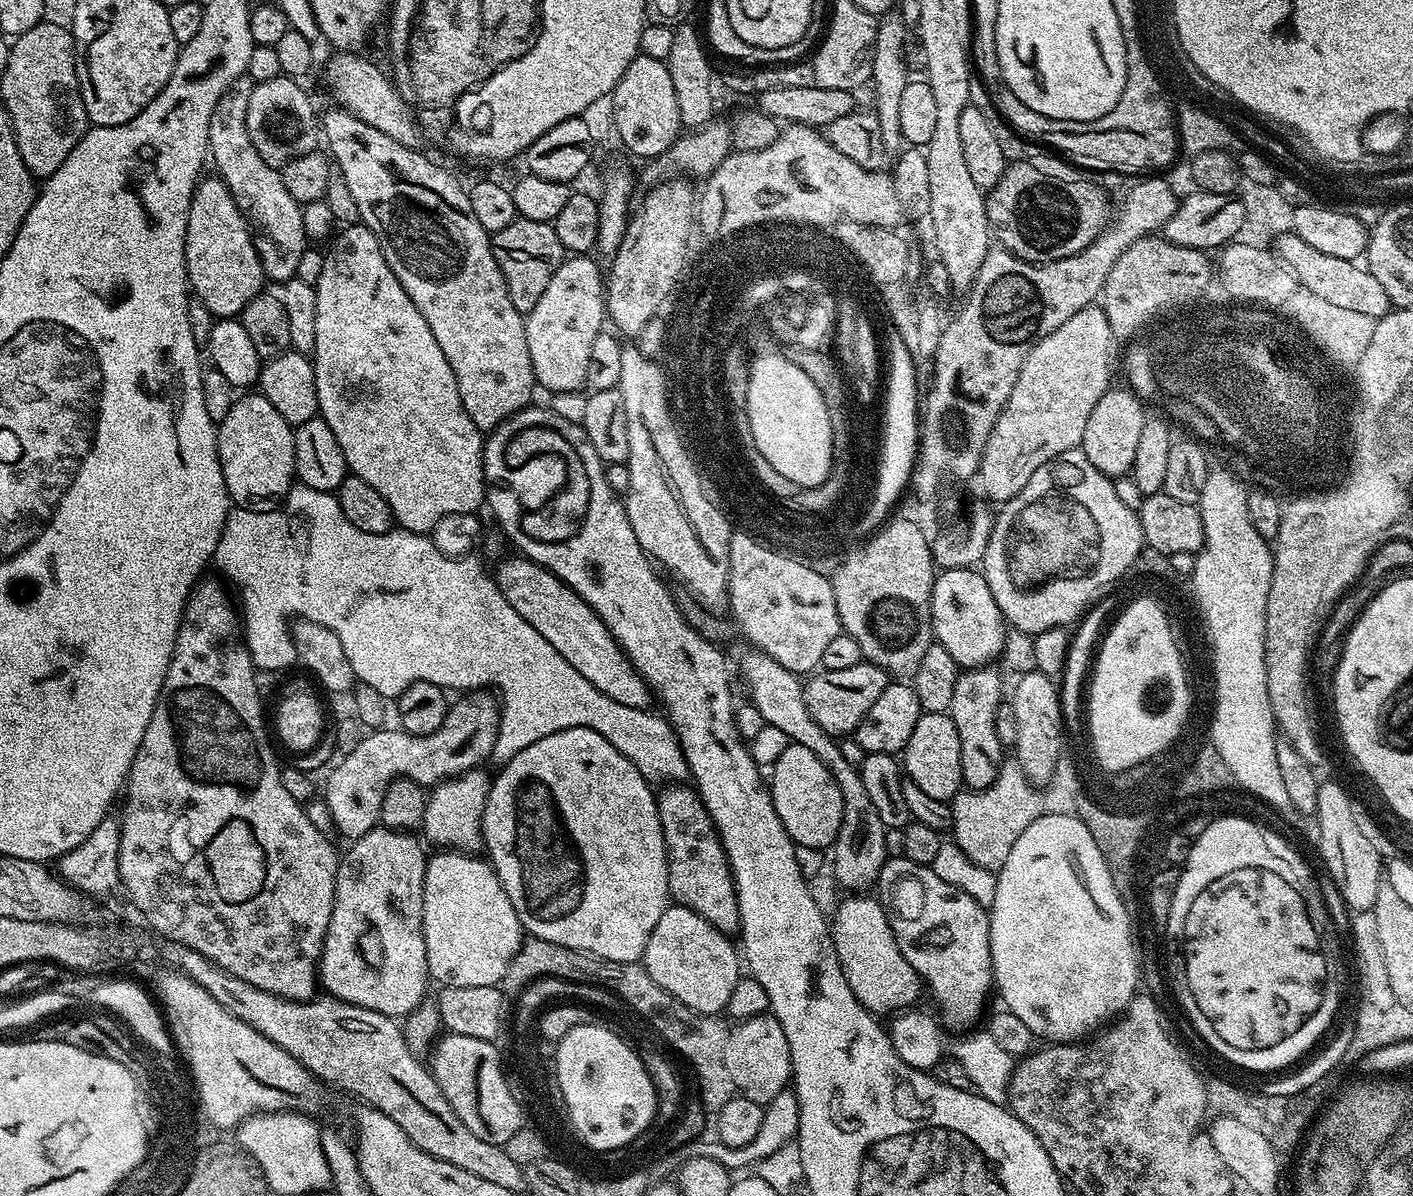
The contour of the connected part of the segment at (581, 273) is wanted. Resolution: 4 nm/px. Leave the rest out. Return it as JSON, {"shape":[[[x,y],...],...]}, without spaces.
{"shape":[[[572,254],[554,270],[542,298],[538,298],[534,310],[526,314],[526,347],[530,349],[530,362],[534,366],[536,383],[548,394],[557,392],[580,392],[588,382],[590,349],[594,338],[606,324],[606,284],[602,279],[602,268],[592,261],[588,254]]]}

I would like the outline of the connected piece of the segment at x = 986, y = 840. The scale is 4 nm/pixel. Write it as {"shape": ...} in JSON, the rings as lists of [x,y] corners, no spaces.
{"shape":[[[1005,762],[1000,767],[998,778],[985,788],[961,790],[950,801],[952,809],[951,835],[962,854],[988,872],[997,873],[1001,864],[1006,862],[1014,842],[1040,815],[1044,798],[1039,787],[1033,785],[1024,769],[1015,762]]]}

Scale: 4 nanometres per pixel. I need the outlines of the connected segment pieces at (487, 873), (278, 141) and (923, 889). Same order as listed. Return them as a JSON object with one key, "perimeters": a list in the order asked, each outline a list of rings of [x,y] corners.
{"perimeters":[[[[436,850],[428,856],[424,875],[424,941],[428,975],[437,985],[450,986],[497,986],[506,974],[514,954],[518,954],[522,939],[520,919],[506,898],[506,890],[496,877],[496,871],[487,859],[479,855],[455,850]]],[[[291,76],[270,78],[270,82],[253,83],[248,107],[248,129],[258,154],[270,166],[283,169],[288,161],[317,151],[322,140],[322,120],[316,108],[304,93],[303,83]]],[[[904,855],[891,857],[884,863],[875,887],[880,888],[878,899],[890,922],[890,930],[894,930],[898,950],[902,950],[902,958],[906,958],[906,962],[914,966],[927,991],[928,988],[932,991],[932,996],[940,1007],[939,1019],[947,1027],[949,1024],[952,1028],[964,1028],[960,1030],[971,1029],[973,1027],[971,1024],[984,1012],[988,991],[991,993],[994,988],[988,937],[988,912],[985,905],[970,898],[970,894],[966,894],[955,884],[942,882],[942,878],[934,874],[931,866],[910,862]]]]}

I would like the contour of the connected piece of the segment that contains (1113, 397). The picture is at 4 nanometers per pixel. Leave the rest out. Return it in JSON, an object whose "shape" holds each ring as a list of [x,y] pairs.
{"shape":[[[1109,387],[1098,398],[1098,406],[1090,410],[1090,419],[1086,422],[1086,434],[1082,451],[1084,457],[1093,464],[1101,474],[1109,478],[1129,475],[1132,471],[1134,454],[1138,451],[1138,438],[1142,435],[1142,426],[1146,419],[1145,405],[1142,400],[1127,387]]]}

